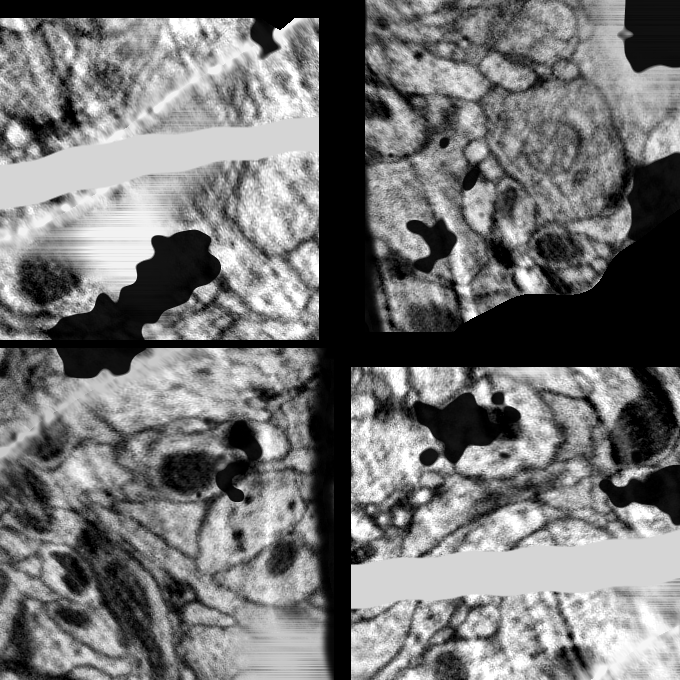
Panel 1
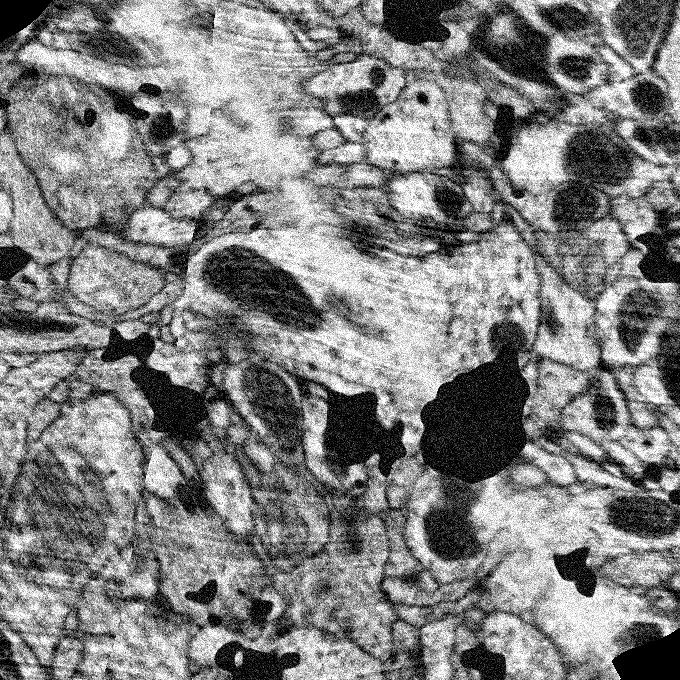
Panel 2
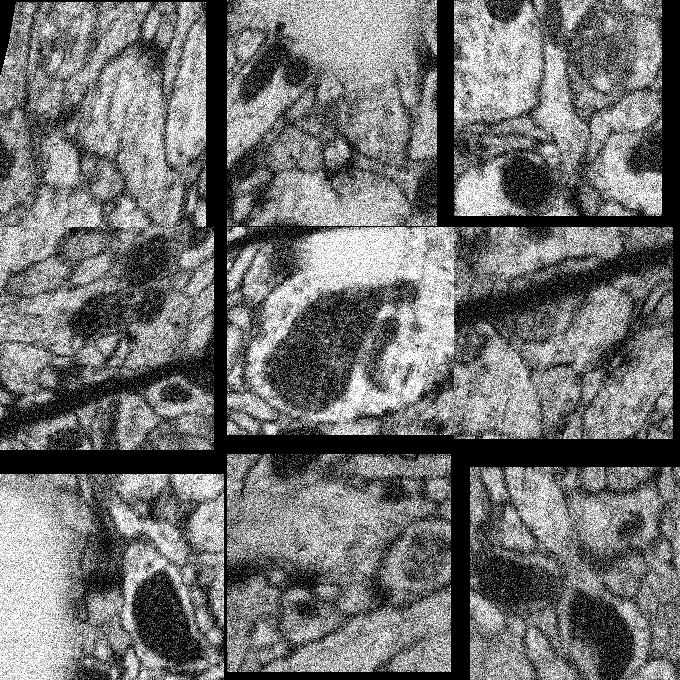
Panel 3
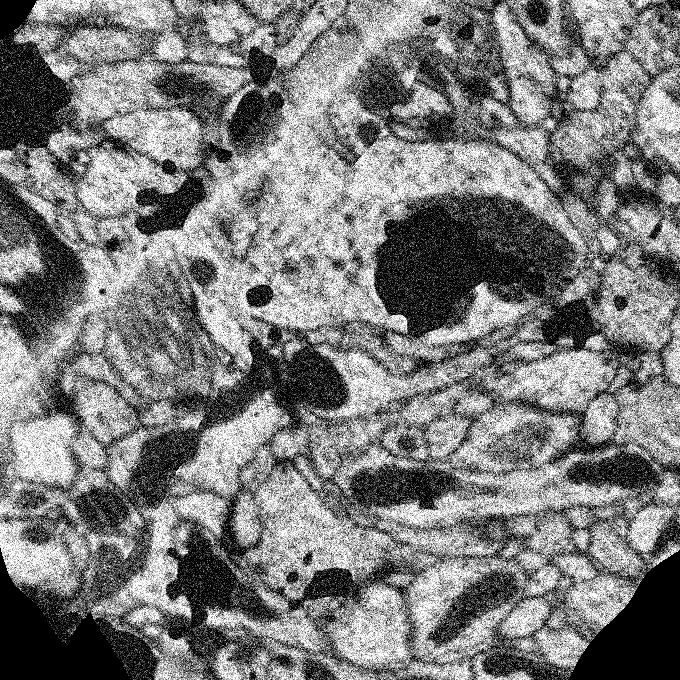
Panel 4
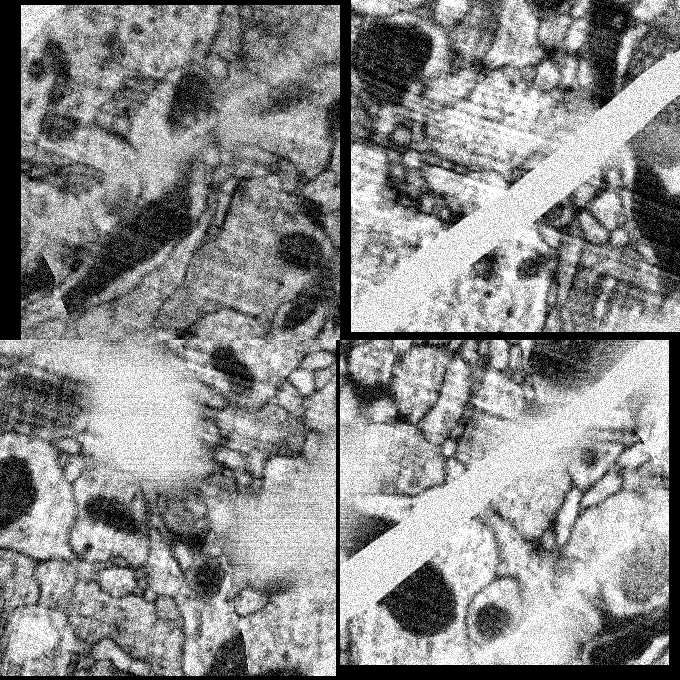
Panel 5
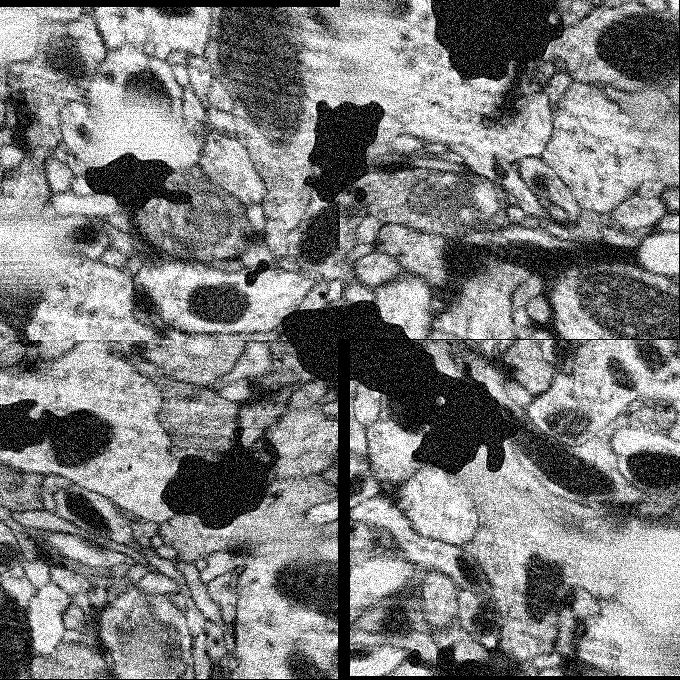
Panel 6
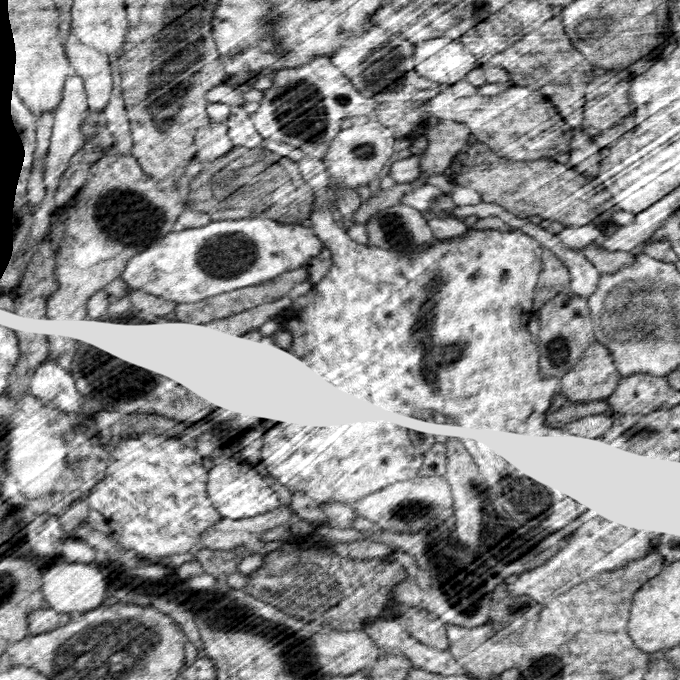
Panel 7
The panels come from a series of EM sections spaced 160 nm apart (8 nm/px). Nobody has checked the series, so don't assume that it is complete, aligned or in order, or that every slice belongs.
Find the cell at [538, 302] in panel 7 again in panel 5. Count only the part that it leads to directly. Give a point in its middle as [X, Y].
[591, 459]

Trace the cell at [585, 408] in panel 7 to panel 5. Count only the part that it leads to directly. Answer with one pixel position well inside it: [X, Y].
[136, 310]

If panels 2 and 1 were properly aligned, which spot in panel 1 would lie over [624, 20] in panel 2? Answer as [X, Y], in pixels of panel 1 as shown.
[46, 626]

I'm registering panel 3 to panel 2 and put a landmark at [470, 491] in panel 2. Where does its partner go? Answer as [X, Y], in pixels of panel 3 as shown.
[185, 633]

